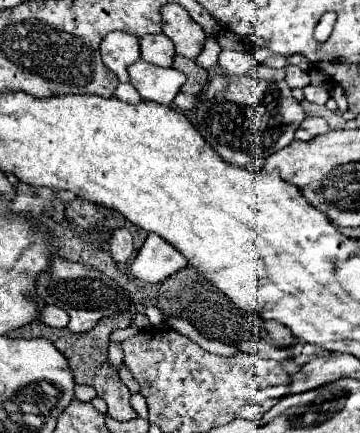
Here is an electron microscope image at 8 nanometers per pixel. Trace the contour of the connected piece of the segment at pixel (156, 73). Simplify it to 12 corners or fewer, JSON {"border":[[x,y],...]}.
{"border":[[145,60],[129,66],[143,100],[171,104],[185,74]]}

